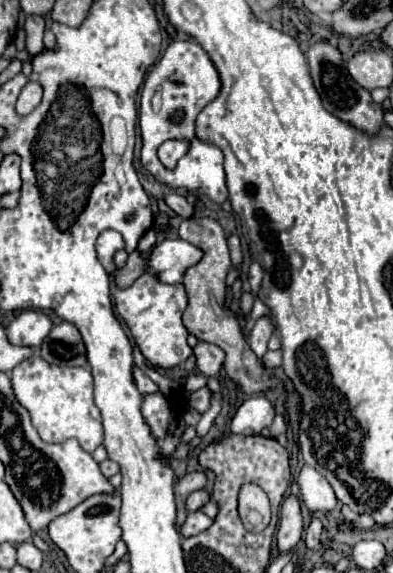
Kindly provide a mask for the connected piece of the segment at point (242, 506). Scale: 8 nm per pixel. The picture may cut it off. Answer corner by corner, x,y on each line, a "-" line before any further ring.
243,483
239,489
239,515
245,529
261,533
271,521
271,507
267,493
255,483

